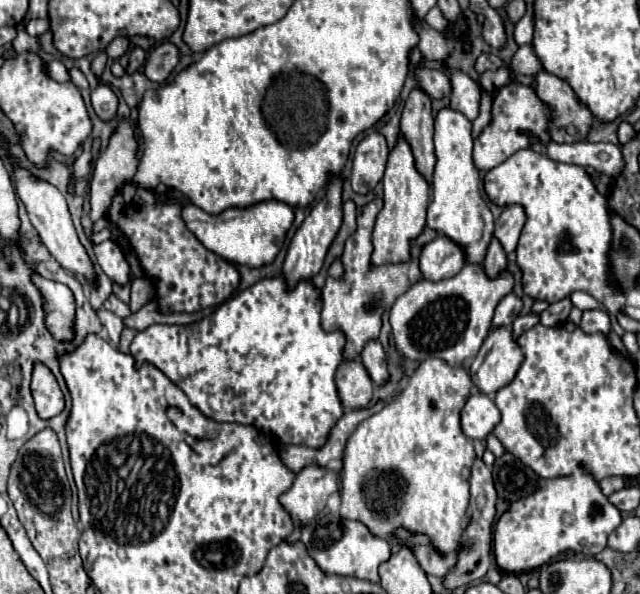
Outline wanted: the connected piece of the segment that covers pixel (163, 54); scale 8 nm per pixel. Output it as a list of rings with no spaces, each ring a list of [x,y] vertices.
[[[165,41],[165,43],[161,43],[159,47],[155,47],[149,53],[147,63],[145,63],[145,75],[151,81],[163,83],[169,77],[169,73],[175,69],[177,63],[179,63],[179,49],[177,49],[177,45],[173,45],[171,41]]]

